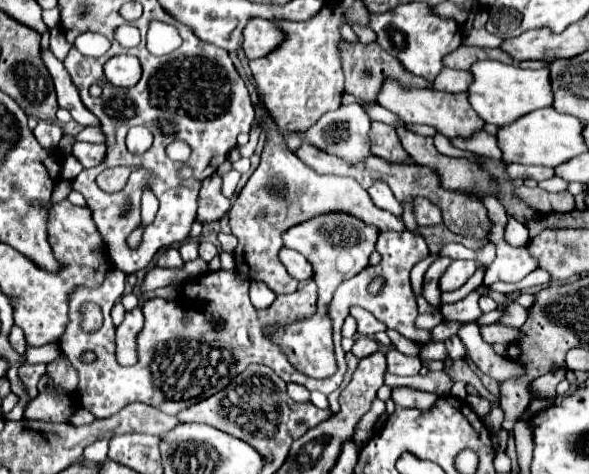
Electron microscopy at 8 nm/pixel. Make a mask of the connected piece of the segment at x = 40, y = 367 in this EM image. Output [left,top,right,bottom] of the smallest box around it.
[18,364,46,397]

